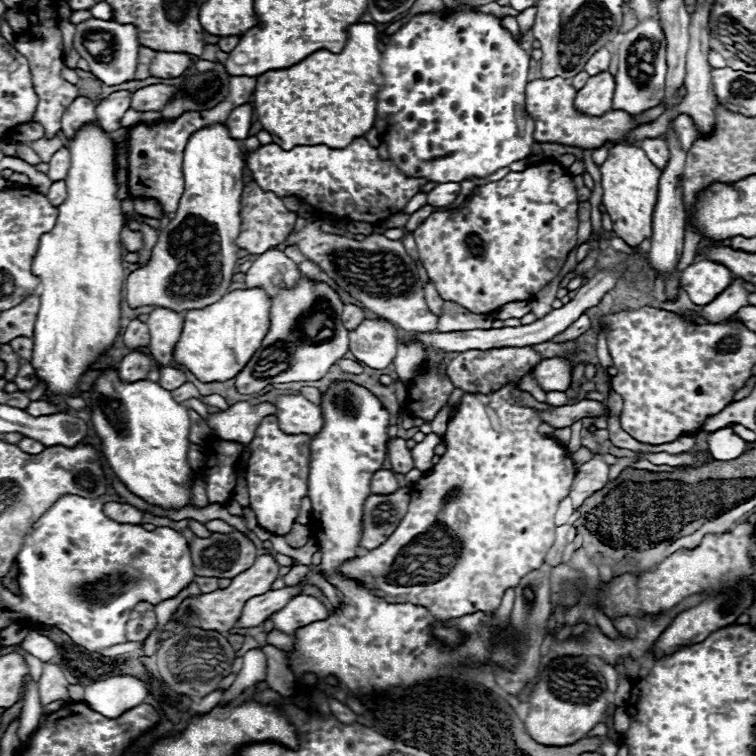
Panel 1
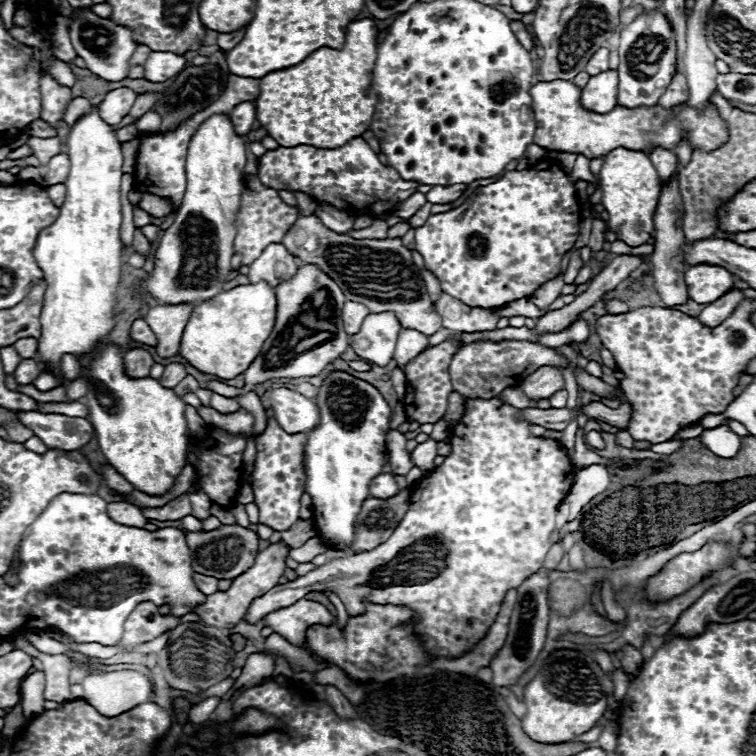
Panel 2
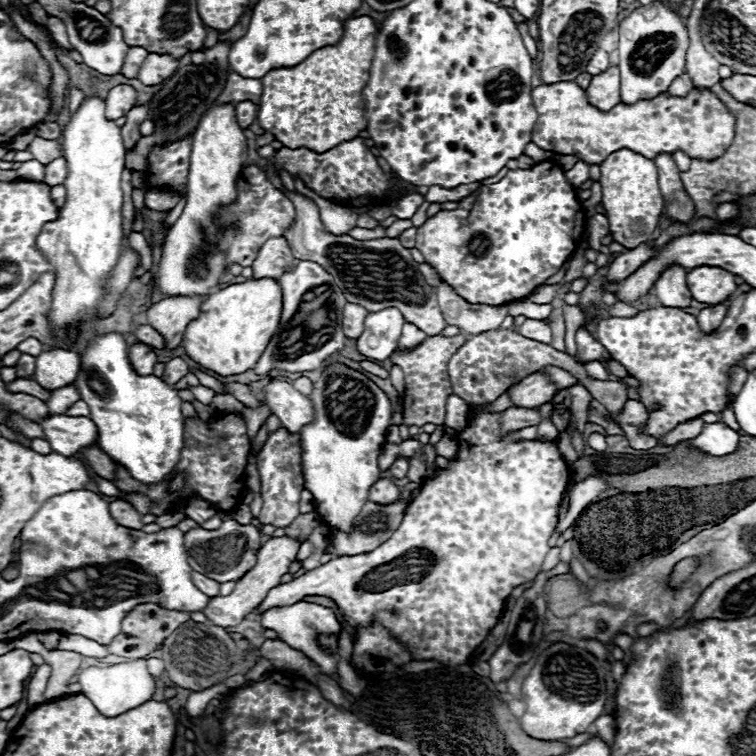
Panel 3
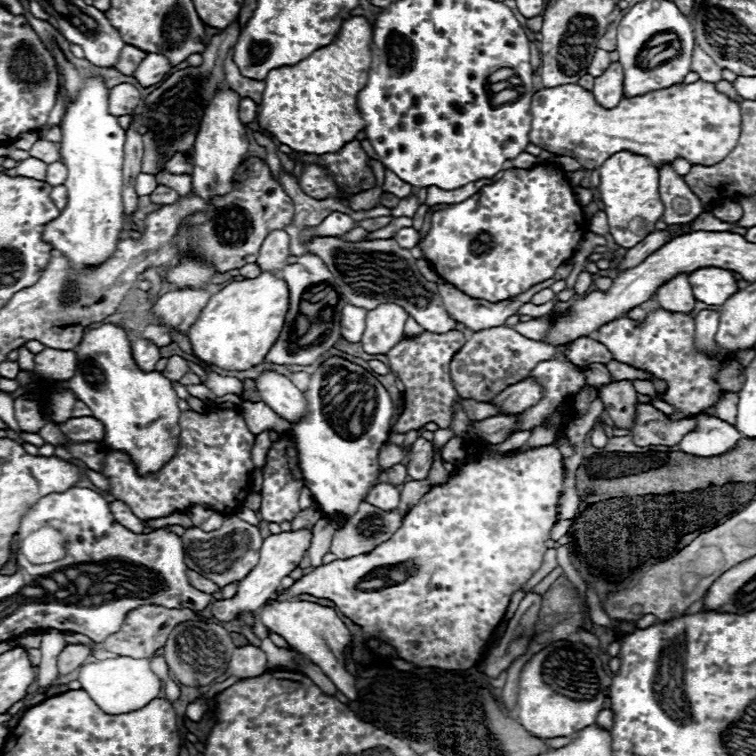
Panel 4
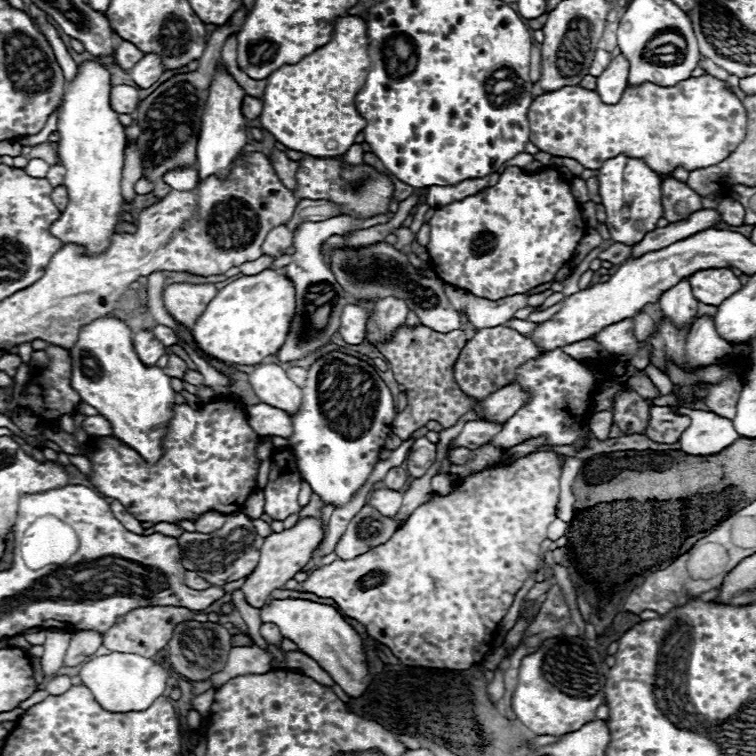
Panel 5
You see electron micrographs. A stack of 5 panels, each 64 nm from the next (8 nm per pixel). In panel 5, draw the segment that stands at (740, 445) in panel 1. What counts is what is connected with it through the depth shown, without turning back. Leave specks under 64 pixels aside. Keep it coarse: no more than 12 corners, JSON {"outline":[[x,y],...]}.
{"outline":[[671,406],[691,424],[680,450],[710,456],[728,448],[740,434],[718,414]]}

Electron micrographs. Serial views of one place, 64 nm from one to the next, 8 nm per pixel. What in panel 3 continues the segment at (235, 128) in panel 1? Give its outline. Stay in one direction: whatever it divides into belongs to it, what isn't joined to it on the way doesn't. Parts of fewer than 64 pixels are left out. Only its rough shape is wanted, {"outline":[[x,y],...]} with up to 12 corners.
{"outline":[[250,100],[236,104],[236,120],[242,130],[256,120],[258,106]]}

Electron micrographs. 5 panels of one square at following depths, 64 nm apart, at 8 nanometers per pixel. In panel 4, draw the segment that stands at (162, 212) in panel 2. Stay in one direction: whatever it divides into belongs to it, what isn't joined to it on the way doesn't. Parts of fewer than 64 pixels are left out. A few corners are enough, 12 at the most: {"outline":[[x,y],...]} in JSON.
{"outline":[[158,186],[150,200],[158,206],[174,204],[178,192]]}

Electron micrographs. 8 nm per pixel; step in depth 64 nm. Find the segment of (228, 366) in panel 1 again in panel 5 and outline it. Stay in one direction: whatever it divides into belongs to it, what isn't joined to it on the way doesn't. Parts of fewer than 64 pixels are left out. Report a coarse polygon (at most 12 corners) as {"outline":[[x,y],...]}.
{"outline":[[268,268],[218,290],[196,346],[254,366],[284,344],[292,282]]}

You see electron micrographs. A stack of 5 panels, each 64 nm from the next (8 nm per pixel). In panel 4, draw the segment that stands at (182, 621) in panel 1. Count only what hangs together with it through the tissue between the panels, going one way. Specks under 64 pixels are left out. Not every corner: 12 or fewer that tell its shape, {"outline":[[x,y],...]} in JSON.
{"outline":[[312,530],[270,534],[234,598],[210,616],[232,622],[260,610],[306,556]]}

